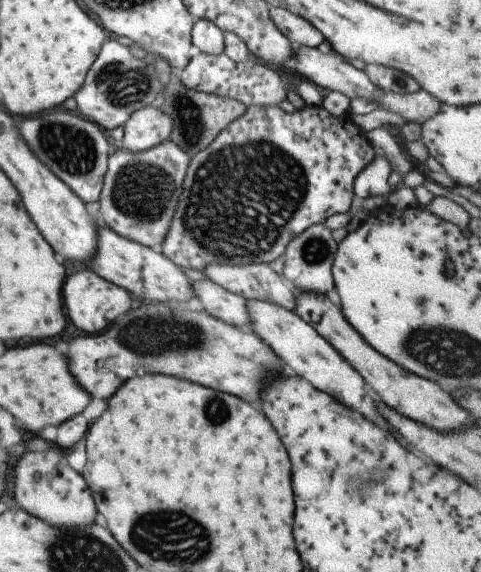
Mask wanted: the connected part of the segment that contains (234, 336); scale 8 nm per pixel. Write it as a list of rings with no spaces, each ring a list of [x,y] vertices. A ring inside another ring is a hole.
[[[138,302],[103,331],[73,338],[67,344],[65,358],[79,388],[101,400],[107,400],[123,380],[143,374],[177,376],[243,400],[255,400],[263,380],[279,372],[279,360],[269,352],[251,332],[227,326],[206,312],[171,310],[157,302]]]

